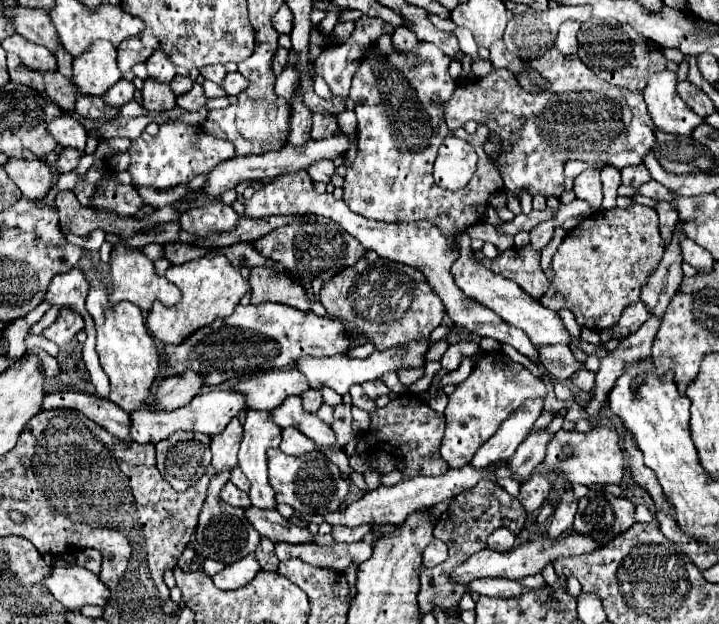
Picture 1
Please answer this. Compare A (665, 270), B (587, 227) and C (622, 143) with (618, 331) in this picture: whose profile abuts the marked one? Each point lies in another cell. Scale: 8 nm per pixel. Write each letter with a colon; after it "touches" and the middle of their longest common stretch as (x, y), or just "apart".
A: touches (646, 307)
B: touches (623, 310)
C: apart

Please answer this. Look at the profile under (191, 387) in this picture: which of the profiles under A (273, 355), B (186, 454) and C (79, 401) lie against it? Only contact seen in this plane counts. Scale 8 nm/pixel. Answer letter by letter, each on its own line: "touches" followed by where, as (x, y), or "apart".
A: touches (193, 371)
B: apart
C: apart

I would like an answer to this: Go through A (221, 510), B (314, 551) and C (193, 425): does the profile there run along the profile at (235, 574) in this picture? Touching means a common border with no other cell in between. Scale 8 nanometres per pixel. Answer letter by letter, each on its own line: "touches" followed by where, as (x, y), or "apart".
A: touches (241, 558)
B: apart
C: apart

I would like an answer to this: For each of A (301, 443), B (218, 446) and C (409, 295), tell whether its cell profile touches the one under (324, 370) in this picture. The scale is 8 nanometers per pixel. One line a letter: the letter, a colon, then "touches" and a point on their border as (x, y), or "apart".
A: apart
B: apart
C: touches (401, 344)

